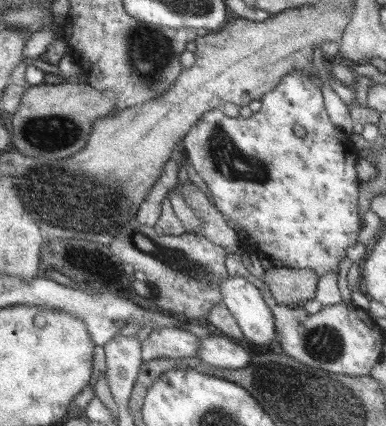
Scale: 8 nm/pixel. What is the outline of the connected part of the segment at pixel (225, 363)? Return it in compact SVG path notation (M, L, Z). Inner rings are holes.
M221 334L200 338L196 356L201 358L203 363L223 369L243 369L251 359L242 343L238 344Z

